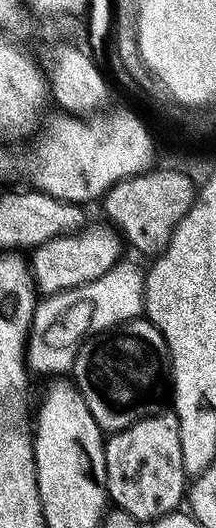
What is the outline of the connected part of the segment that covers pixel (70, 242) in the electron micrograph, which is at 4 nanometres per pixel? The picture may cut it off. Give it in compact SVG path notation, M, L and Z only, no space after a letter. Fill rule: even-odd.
M84 225L72 233L50 238L45 244L36 246L30 251L31 274L35 278L40 295L50 296L63 290L84 286L86 282L97 280L114 268L120 261L119 253L125 250L125 243L114 226L102 225Z

